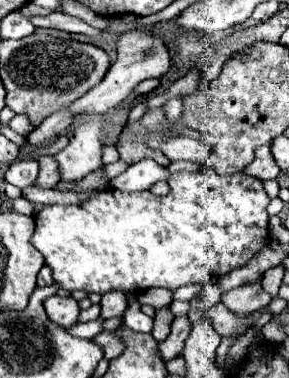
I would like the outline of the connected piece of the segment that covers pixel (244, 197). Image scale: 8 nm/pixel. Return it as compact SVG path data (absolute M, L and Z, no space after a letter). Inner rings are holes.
M204 167L200 171L178 171L178 173L172 173L168 177L168 185L170 185L170 193L166 197L158 197L150 191L138 191L138 193L124 193L124 191L118 191L118 189L102 189L102 191L96 191L90 195L90 199L78 203L78 205L44 205L40 213L36 213L36 233L32 235L32 245L44 255L46 259L46 265L52 269L54 273L54 281L66 289L68 293L76 291L76 289L82 289L86 293L108 293L108 291L122 291L122 293L142 293L146 289L152 289L152 287L164 287L164 289L170 289L170 291L176 291L178 287L184 287L184 285L198 285L198 283L206 283L212 275L216 277L222 277L226 275L226 271L232 271L232 269L238 269L238 267L244 267L250 263L250 259L254 259L266 245L268 245L268 213L266 213L266 207L270 203L270 197L268 193L264 191L264 185L260 179L244 173L244 171L238 171L238 173L232 173L232 175L218 175L216 171Z

